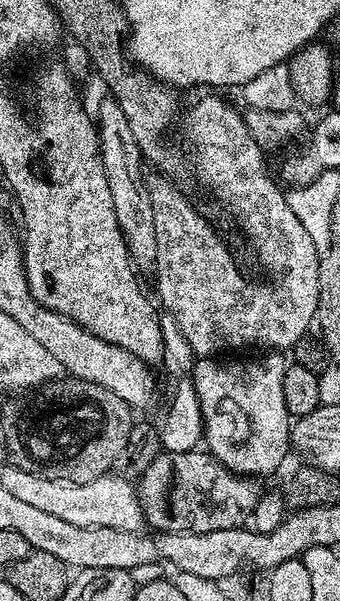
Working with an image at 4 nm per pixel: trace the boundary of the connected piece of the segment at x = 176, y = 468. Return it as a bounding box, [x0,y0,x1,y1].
[138,451,262,533]

